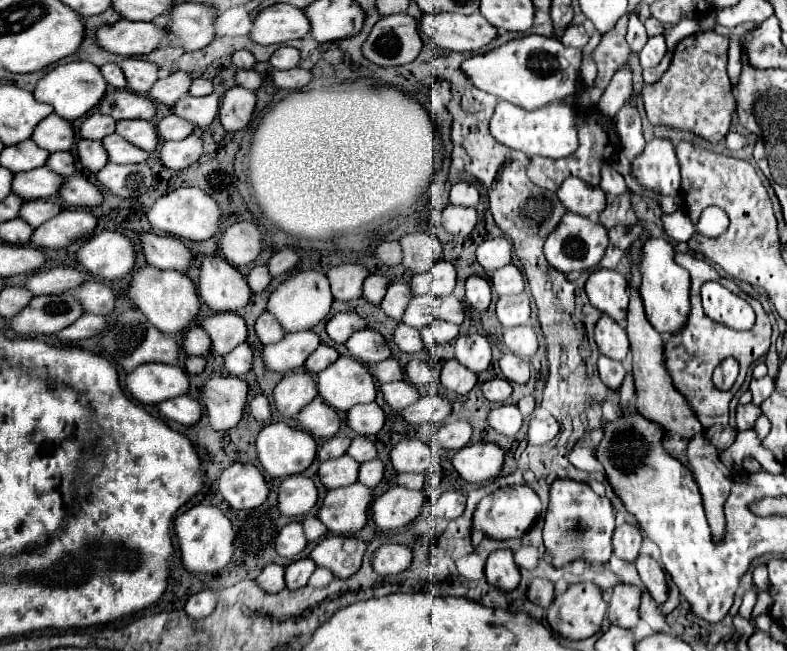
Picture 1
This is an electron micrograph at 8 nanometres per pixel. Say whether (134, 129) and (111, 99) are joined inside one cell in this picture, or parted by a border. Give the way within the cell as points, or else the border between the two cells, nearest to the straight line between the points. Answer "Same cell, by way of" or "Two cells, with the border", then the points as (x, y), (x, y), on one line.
Two cells, with the border (117, 122), (121, 120), (130, 119), (152, 120)

